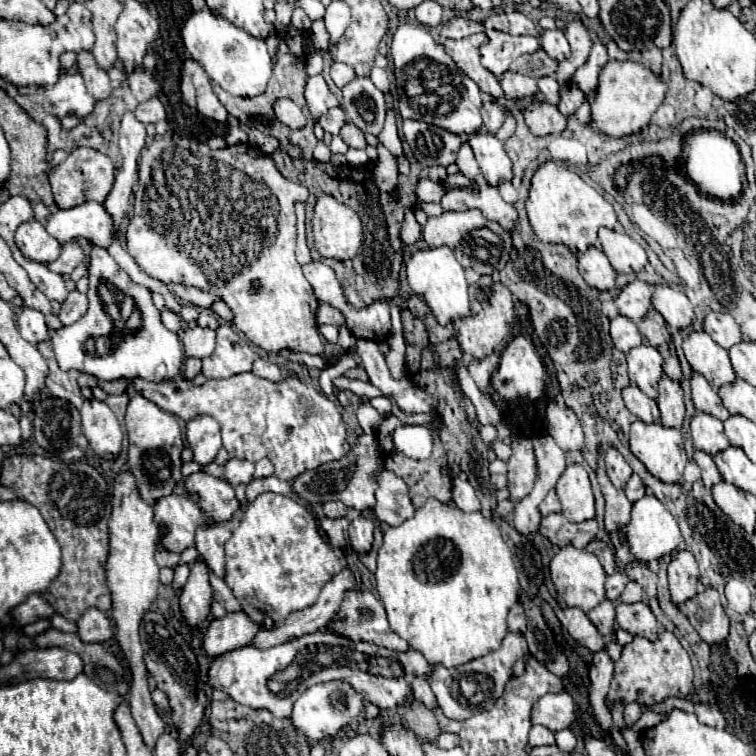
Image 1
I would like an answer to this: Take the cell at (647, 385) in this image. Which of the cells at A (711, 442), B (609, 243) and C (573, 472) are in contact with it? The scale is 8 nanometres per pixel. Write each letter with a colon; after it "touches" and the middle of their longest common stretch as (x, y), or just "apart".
A: apart
B: apart
C: apart

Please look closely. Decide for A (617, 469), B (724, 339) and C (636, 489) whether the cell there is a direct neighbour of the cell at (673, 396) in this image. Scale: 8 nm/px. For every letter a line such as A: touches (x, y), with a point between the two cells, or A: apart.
A: apart
B: apart
C: apart

